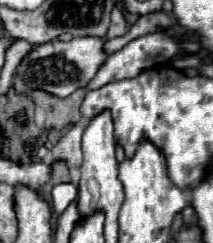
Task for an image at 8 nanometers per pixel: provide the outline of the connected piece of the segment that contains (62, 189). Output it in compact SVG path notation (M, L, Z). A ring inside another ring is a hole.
M72 182L56 184L52 190L52 210L56 216L62 216L62 212L78 198L78 186Z

